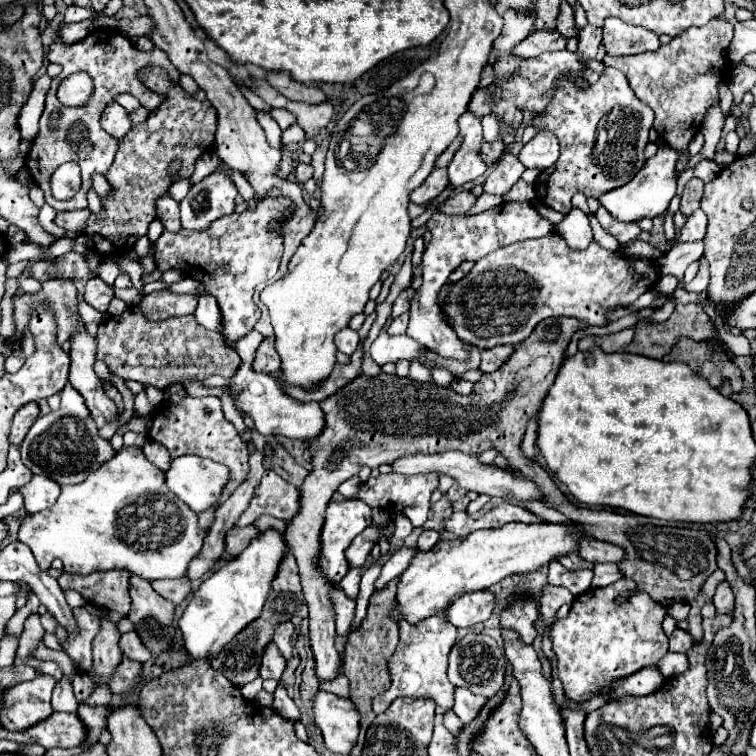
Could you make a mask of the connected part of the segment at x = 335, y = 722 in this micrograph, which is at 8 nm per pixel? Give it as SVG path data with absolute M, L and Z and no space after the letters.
M319 690L313 696L313 716L325 746L335 754L349 754L359 734L359 714L353 702L333 692Z

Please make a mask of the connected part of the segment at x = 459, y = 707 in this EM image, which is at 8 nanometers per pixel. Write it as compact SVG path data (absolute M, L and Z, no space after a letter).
M455 688L455 704L453 710L461 718L461 722L471 722L477 716L481 706L485 704L485 696L475 696L467 688Z

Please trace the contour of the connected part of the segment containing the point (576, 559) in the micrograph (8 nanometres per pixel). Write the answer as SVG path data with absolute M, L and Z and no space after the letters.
M577 554L563 556L563 558L559 558L559 562L561 562L567 570L581 570L581 568L593 568L593 566L595 566L593 562L587 562L587 560L583 560L581 556L577 556Z

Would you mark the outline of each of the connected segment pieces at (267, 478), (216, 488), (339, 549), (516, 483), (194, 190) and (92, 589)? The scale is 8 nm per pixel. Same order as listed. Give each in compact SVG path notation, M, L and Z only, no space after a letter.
M265 470L259 494L251 500L247 512L241 514L241 518L235 522L235 528L243 528L255 522L261 514L269 514L281 520L291 520L295 512L299 510L299 490L285 482L281 476L277 476L273 470Z
M179 456L171 460L165 484L193 512L201 512L219 498L223 484L227 484L227 468L207 458Z
M337 500L337 502L331 502L327 506L327 512L325 512L325 526L323 526L323 532L321 532L321 540L323 540L323 548L321 548L321 566L323 566L323 572L325 576L333 582L333 584L339 584L339 580L349 572L349 564L345 560L345 548L351 544L351 540L361 534L367 526L371 524L371 508L363 502L363 500Z
M443 452L443 454L407 454L397 458L395 462L389 464L395 474L401 476L417 476L417 474L447 474L455 482L459 482L465 490L475 490L479 494L489 494L489 496L503 496L503 498L513 498L517 502L527 502L527 500L541 500L539 488L535 488L533 482L527 480L517 480L513 472L501 470L495 466L485 466L481 464L475 456L467 456L463 452Z
M217 170L191 186L189 194L181 200L183 228L203 230L211 220L233 214L237 186L223 170Z
M63 572L59 578L63 590L79 592L89 604L105 610L129 614L129 580L131 572L95 572L91 576L79 576Z

